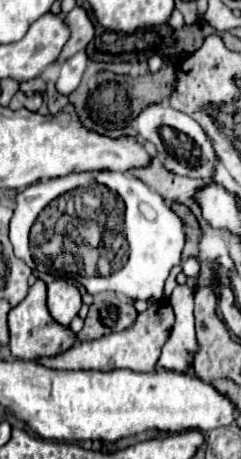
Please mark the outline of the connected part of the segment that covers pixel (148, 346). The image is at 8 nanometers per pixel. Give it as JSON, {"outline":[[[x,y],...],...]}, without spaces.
{"outline":[[[167,302],[151,304],[145,312],[141,312],[135,320],[135,324],[123,332],[101,336],[91,342],[79,342],[73,344],[73,348],[65,350],[63,354],[51,356],[51,358],[41,358],[35,360],[47,368],[55,370],[99,370],[99,372],[109,372],[113,368],[127,368],[133,372],[151,372],[155,368],[155,362],[161,354],[161,348],[173,328],[175,314],[173,308]]]}

